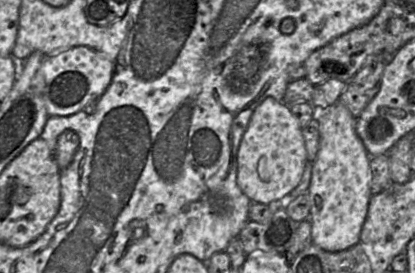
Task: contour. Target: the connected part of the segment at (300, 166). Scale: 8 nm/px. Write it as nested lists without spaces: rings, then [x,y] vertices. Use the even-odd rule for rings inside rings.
[[[267,97],[254,111],[238,149],[237,184],[252,201],[269,204],[287,196],[300,183],[307,165],[305,140],[290,106]]]

